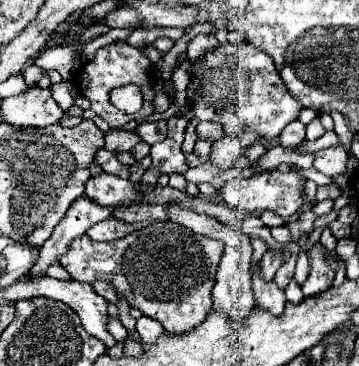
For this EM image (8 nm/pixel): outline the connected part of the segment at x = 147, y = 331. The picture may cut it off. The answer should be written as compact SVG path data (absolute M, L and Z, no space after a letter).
M141 316L139 320L137 320L137 332L141 334L141 338L143 338L143 342L155 342L157 340L157 336L161 336L161 332L163 332L163 326L157 322L157 320L153 320L153 318L149 318L149 316Z

